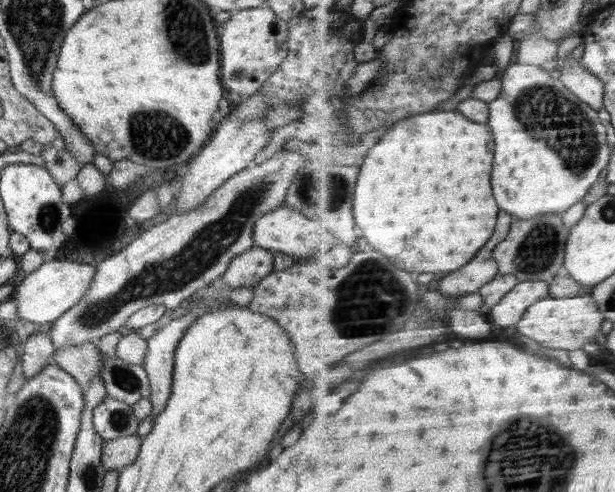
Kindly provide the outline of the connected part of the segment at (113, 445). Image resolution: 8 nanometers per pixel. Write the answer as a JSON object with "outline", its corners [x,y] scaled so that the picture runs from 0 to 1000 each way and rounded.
{"outline":[[[221,880],[171,896],[164,939],[172,955],[197,957],[220,939],[229,915],[231,892]]]}

